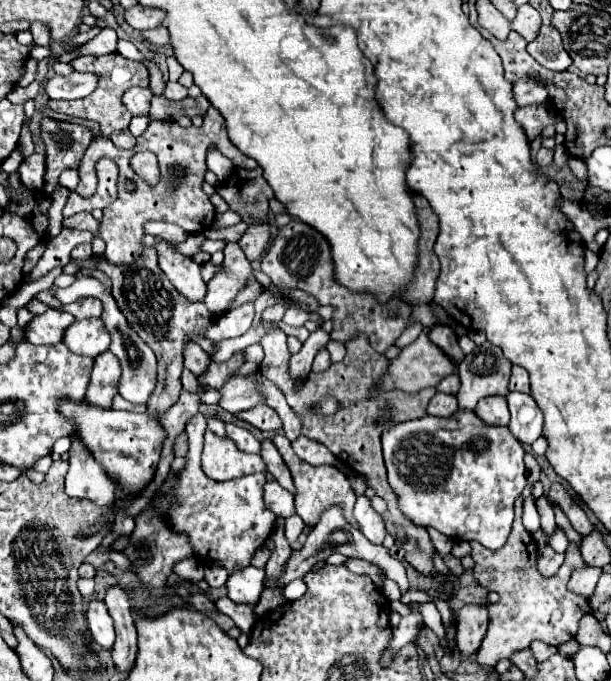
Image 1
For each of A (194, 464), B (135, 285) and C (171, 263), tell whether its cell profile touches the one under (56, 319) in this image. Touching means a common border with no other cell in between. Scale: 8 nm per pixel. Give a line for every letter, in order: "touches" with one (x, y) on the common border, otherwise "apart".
A: apart
B: apart
C: apart

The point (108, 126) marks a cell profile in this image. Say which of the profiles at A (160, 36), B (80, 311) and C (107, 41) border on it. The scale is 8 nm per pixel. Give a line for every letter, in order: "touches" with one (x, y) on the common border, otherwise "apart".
A: apart
B: apart
C: touches (93, 55)

